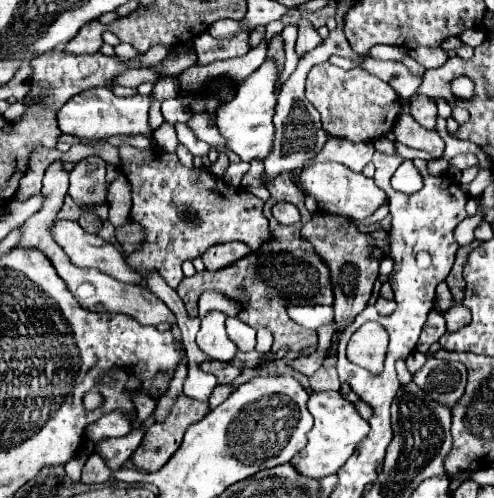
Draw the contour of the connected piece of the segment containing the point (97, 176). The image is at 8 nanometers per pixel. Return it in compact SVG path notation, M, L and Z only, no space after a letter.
M98 156L84 158L76 164L76 168L70 172L70 198L80 206L80 208L96 208L98 204L106 204L106 194L108 194L108 182L106 182L106 162Z

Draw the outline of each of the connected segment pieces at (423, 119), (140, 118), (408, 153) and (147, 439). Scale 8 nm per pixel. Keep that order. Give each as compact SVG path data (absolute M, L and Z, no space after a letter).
M416 94L410 98L410 114L412 118L426 126L428 130L434 130L436 126L436 102L430 96L424 94Z
M95 87L72 96L58 112L58 126L62 134L76 136L80 140L106 140L118 134L150 134L148 126L148 108L152 96L128 96L118 98L112 94L112 88Z
M398 142L395 143L395 148L397 149L399 155L404 159L414 160L415 158L420 158L426 161L434 161L439 159L439 158L433 157L432 155L424 151L408 148L407 146L404 146L403 144L400 144Z
M180 394L180 396L174 400L174 406L172 406L170 412L166 414L166 418L164 418L162 422L152 424L152 426L146 430L140 446L138 446L136 452L132 454L134 466L136 466L138 470L146 470L146 472L156 472L156 470L160 470L160 468L170 460L170 456L180 448L186 428L188 428L190 424L198 422L200 418L204 418L208 410L210 410L210 404L208 404L208 402L200 402L200 400L194 400L194 398L188 398L188 396Z

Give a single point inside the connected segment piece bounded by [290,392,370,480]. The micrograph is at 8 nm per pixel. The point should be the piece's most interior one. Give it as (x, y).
(338, 428)

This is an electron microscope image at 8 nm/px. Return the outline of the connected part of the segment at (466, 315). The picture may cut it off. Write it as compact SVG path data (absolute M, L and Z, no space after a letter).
M456 304L454 308L450 308L446 314L446 330L448 332L458 332L460 328L464 328L464 324L472 322L472 312L468 312L468 308Z

